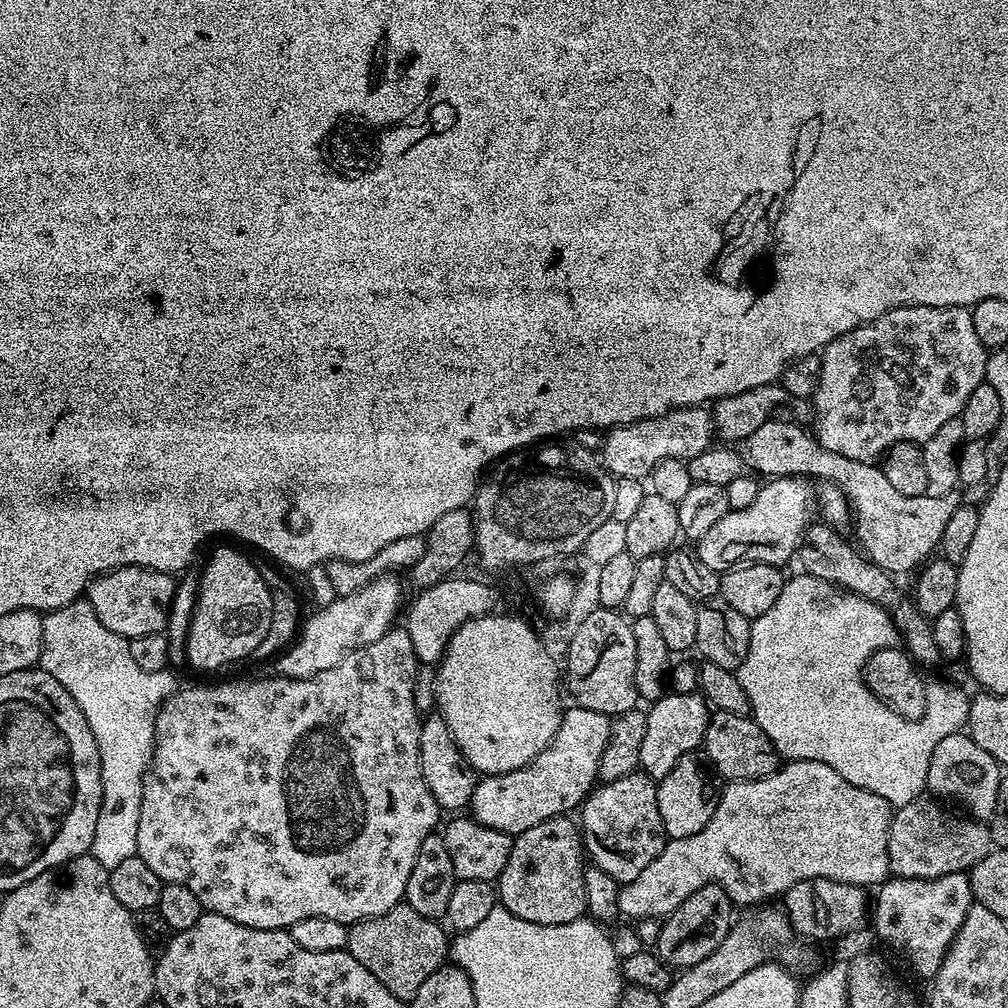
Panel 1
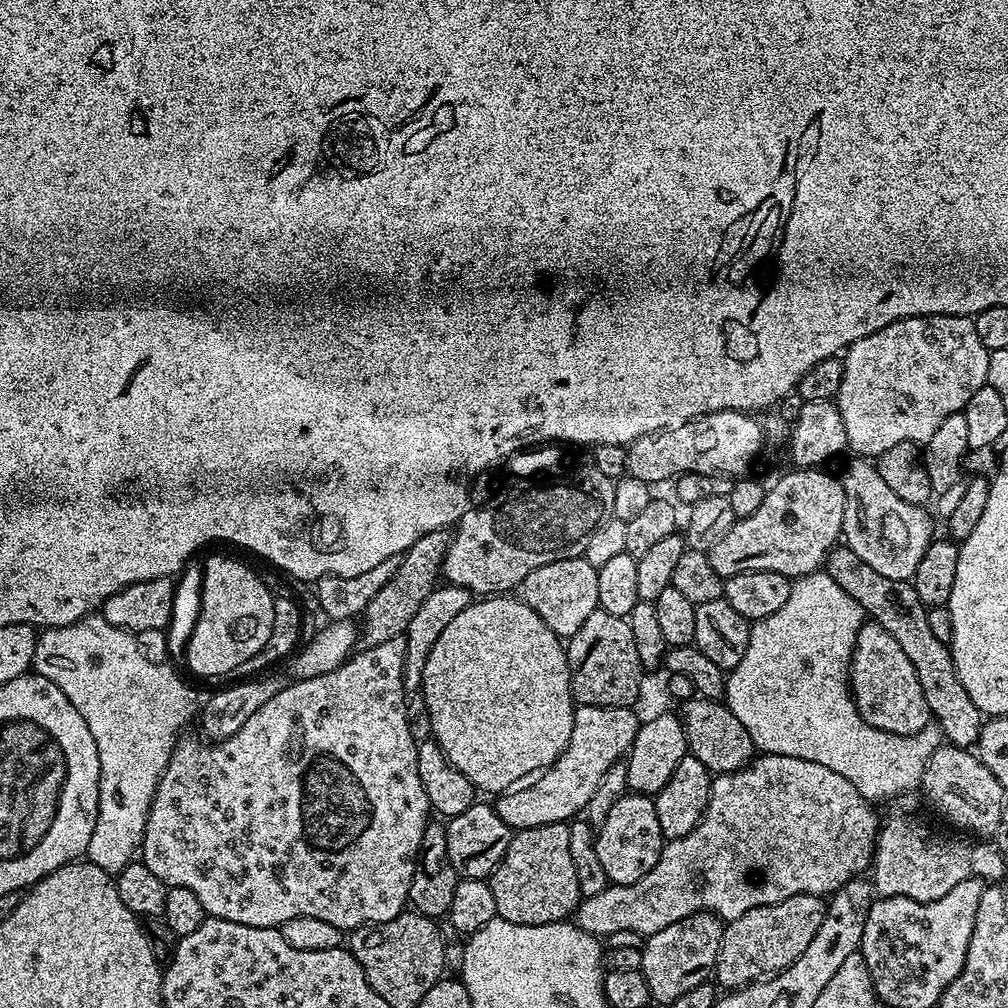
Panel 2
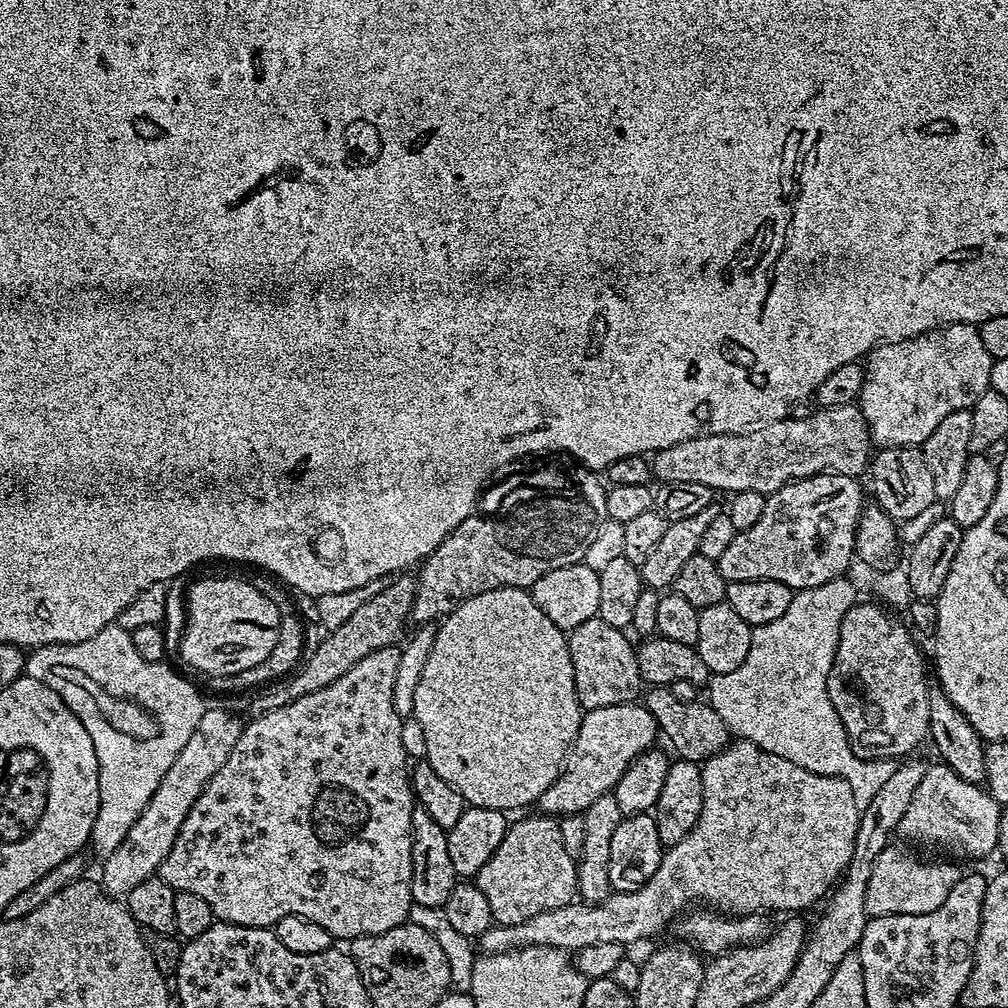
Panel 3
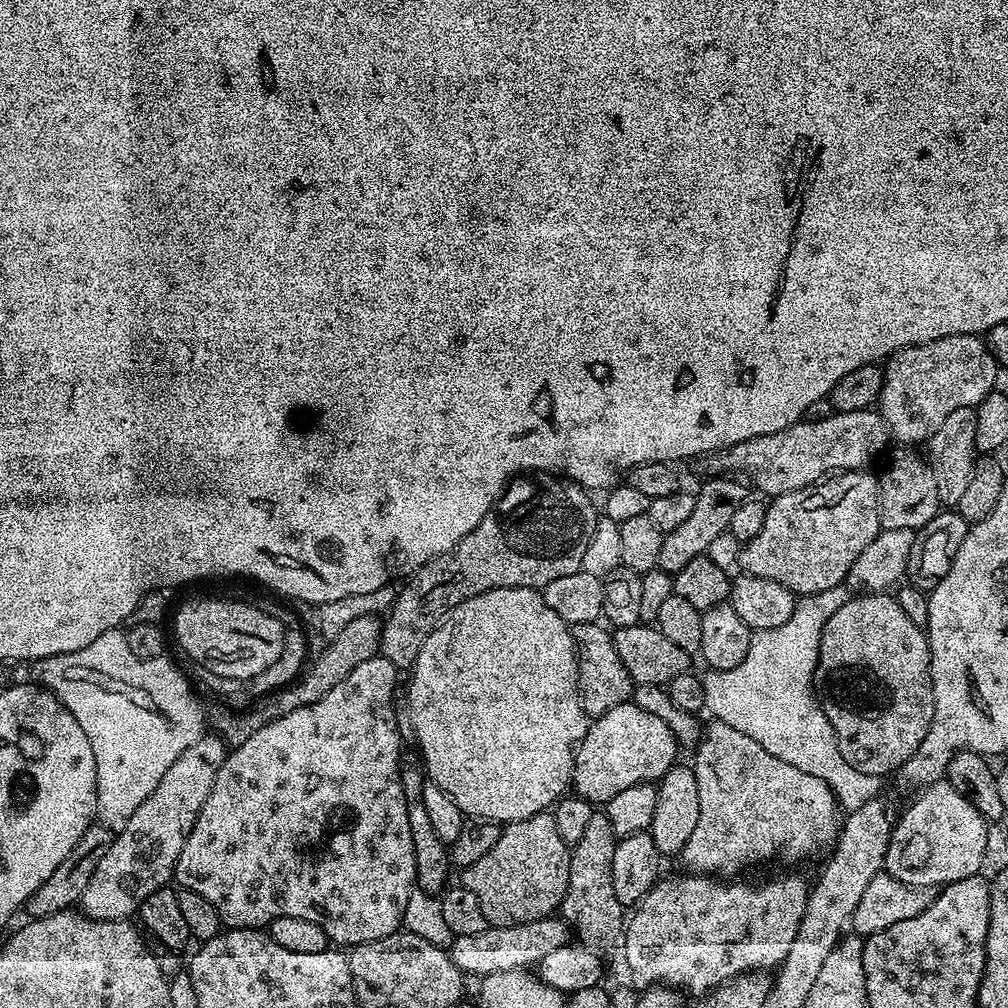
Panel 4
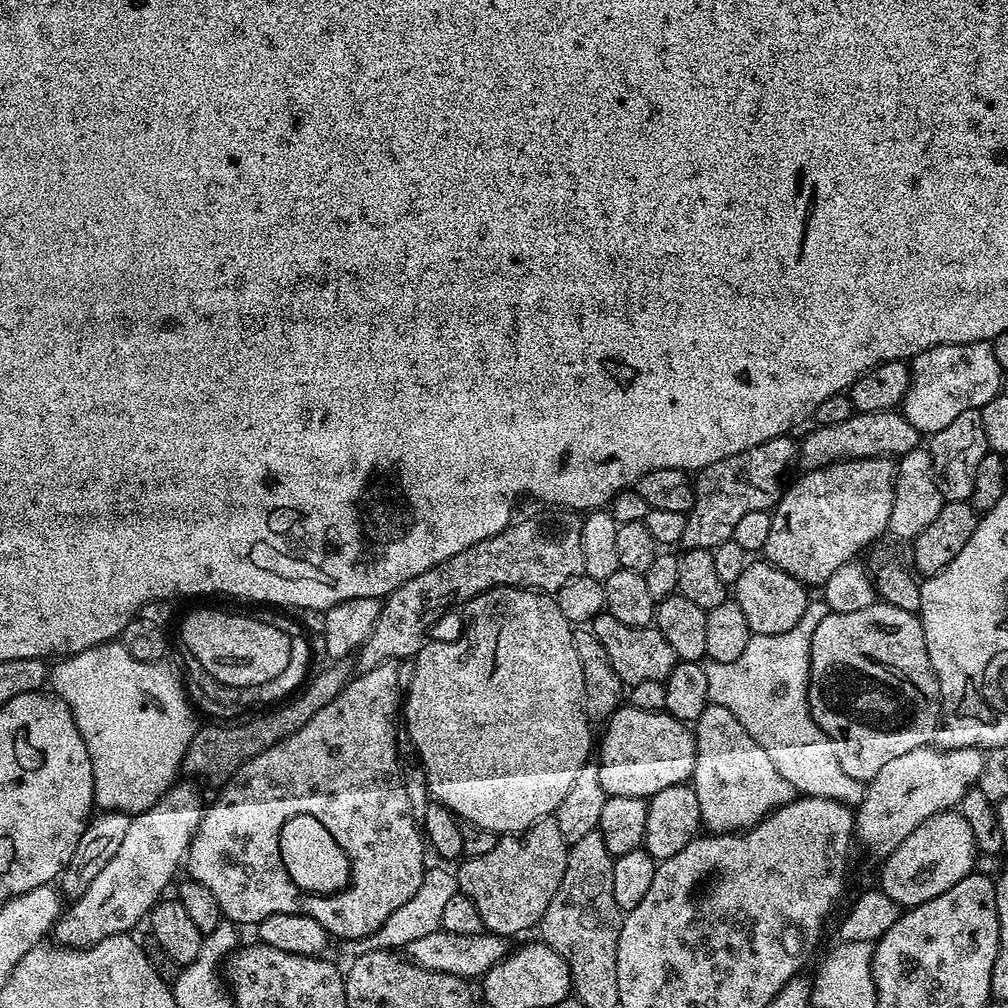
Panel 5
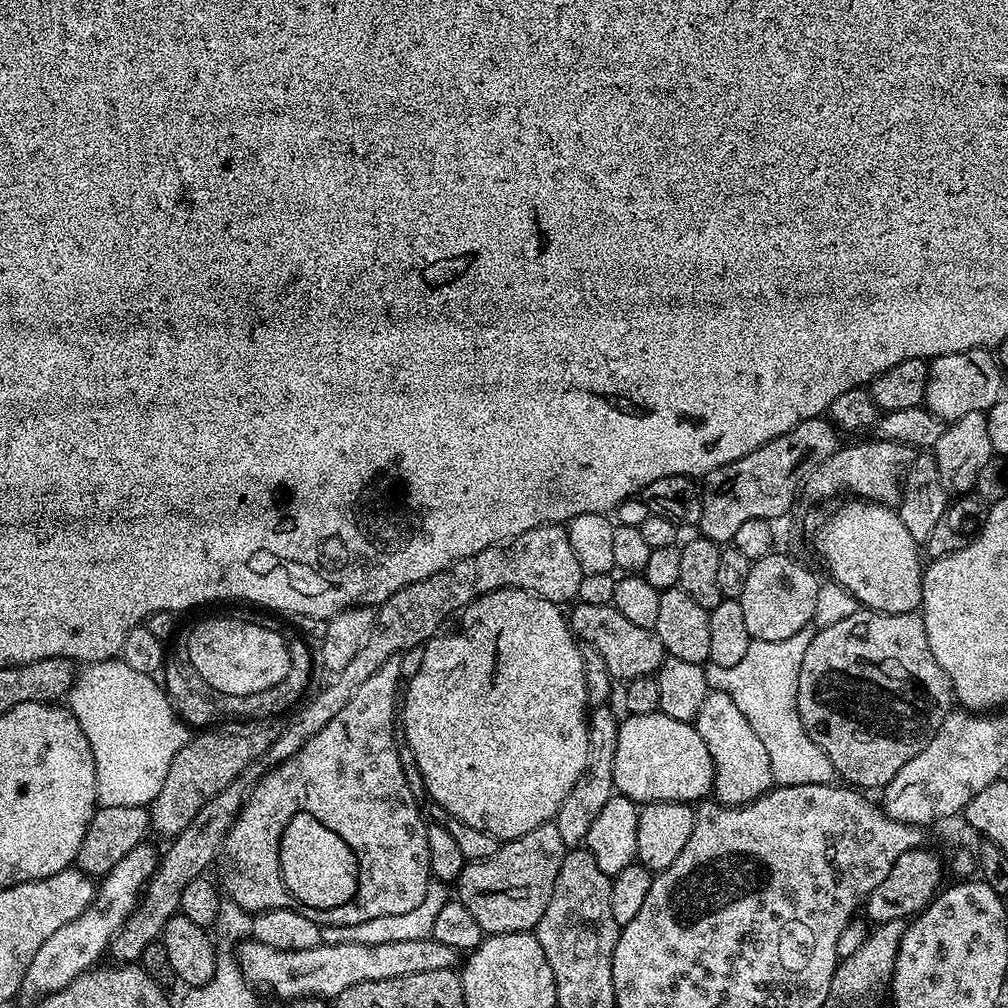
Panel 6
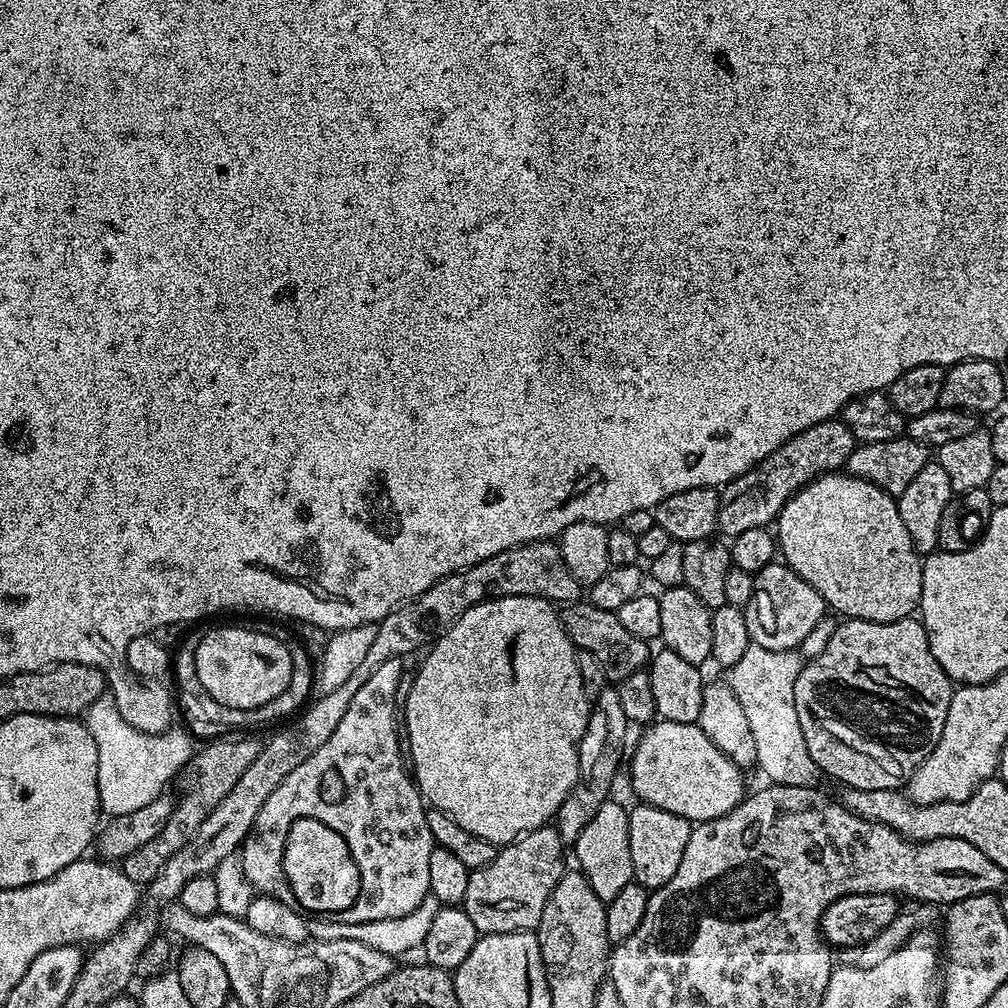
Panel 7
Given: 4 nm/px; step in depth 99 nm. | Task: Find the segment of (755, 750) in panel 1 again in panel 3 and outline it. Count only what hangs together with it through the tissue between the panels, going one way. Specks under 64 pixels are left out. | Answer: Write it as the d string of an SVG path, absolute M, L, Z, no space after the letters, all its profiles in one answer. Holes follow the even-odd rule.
M652 686L643 693L642 703L644 707L650 710L650 714L656 719L656 727L666 739L672 743L672 748L676 751L675 755L681 760L695 760L703 762L709 756L718 754L730 742L730 733L726 722L722 722L722 718L718 718L718 710L714 710L712 705L703 699L697 698L690 702L682 702L678 698L674 698L674 694L664 686Z

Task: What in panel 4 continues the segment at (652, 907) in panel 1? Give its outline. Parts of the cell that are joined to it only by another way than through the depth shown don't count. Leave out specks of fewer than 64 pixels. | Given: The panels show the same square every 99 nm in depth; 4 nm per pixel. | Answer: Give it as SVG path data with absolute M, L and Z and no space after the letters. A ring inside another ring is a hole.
M712 720L703 729L700 743L694 749L696 761L690 767L698 778L698 826L690 834L686 846L678 857L692 874L719 874L732 878L735 872L743 870L747 864L756 864L759 860L772 860L780 855L784 860L800 860L811 852L827 853L840 837L842 809L836 795L814 774L806 774L774 758L774 754L762 750L754 738L726 726L726 722ZM545 918L519 924L518 926L502 926L501 928L490 926L486 930L482 930L482 934L462 934L451 941L453 944L452 948L450 947L450 955L454 966L458 966L461 972L469 977L483 978L499 972L519 972L531 969L533 966L539 965L540 960L546 958L546 954L558 950L562 945L569 943L569 940L570 929L563 919Z

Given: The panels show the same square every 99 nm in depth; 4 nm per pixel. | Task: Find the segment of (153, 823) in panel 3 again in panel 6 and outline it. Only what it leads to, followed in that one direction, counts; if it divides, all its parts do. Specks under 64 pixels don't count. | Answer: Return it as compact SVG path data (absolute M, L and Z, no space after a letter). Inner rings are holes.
M148 842L140 843L113 869L109 870L98 884L98 891L92 900L92 904L79 914L78 918L74 918L72 922L67 922L60 930L55 930L50 938L43 942L38 952L30 961L29 969L26 970L25 978L21 983L20 992L25 996L36 996L35 998L43 998L51 993L60 992L74 982L74 978L78 978L88 969L97 967L101 963L100 955L103 957L108 951L114 934L118 934L118 930L122 926L122 922L126 922L126 918L134 909L140 900L140 894L148 885L148 879L156 873L156 865L158 863L158 852L151 848Z

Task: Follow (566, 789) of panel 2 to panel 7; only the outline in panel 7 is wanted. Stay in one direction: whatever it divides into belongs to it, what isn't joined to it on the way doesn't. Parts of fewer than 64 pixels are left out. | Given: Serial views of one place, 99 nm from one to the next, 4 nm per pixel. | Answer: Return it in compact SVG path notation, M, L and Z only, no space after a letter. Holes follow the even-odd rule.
M657 719L655 722L647 725L643 729L640 741L636 744L636 749L631 749L630 760L632 756L632 788L636 791L636 800L653 804L655 808L670 810L670 814L678 814L690 822L699 822L702 820L713 820L716 817L722 817L730 810L737 808L744 800L746 789L744 789L745 773L737 766L734 761L700 728L699 723L679 724L669 720Z

